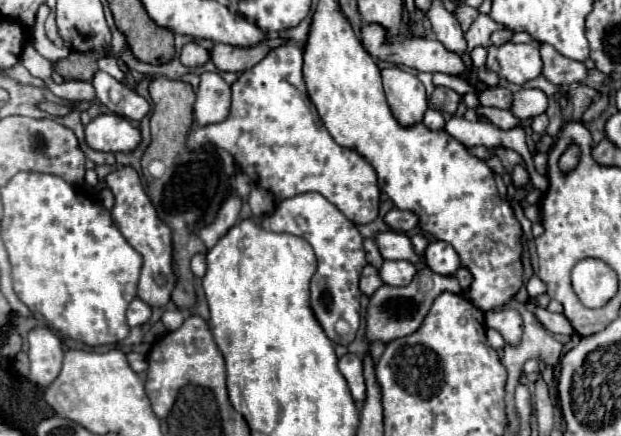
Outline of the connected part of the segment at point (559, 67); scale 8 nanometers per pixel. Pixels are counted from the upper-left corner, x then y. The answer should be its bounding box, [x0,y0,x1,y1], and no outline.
[540,44,588,86]

